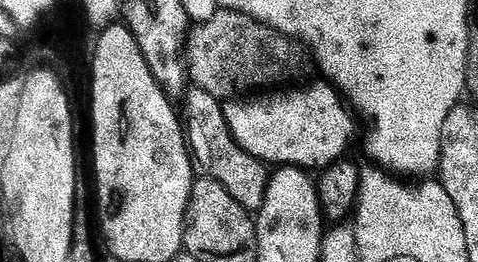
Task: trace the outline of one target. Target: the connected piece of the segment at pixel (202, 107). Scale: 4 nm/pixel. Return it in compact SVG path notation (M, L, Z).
M194 88L189 92L185 98L185 114L183 110L183 129L194 163L200 169L202 166L222 186L220 189L238 202L242 211L260 210L271 177L270 171L265 171L268 170L266 163L248 154L231 136L225 119L225 108L220 101Z

